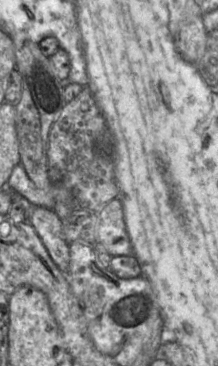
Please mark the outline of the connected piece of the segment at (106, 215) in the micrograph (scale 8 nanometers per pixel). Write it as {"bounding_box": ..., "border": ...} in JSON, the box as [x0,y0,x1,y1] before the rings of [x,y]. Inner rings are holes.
{"bounding_box":[97,198,133,256],"border":[[[119,198],[108,202],[98,213],[97,243],[102,244],[112,256],[132,256],[133,248],[130,242],[123,214],[122,203]]]}

